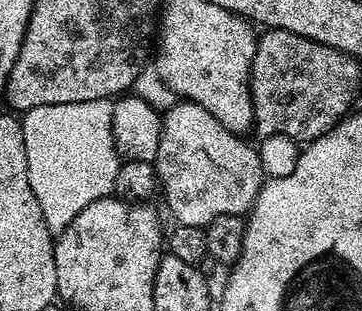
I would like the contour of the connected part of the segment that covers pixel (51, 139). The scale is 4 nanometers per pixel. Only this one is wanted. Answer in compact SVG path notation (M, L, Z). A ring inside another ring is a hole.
M109 100L35 106L24 113L21 129L27 150L27 178L31 182L31 190L35 190L35 198L39 198L39 210L43 210L50 232L59 234L88 204L114 195L115 176L119 174L123 160L117 155L112 117L113 104Z

